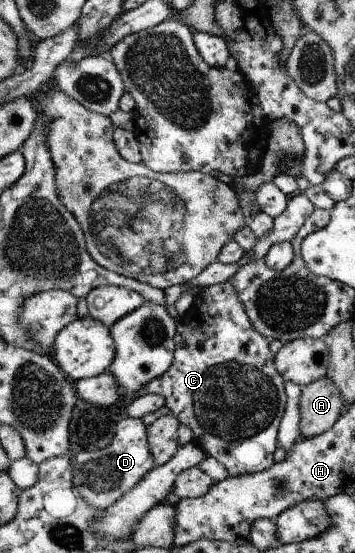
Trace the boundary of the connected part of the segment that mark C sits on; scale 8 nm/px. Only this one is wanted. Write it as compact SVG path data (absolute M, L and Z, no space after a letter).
M229 278L225 283L201 287L199 294L192 302L192 307L185 311L185 314L180 317L179 322L179 331L174 339L176 342L175 357L170 369L159 378L154 378L148 385L144 386L143 390L139 391L138 397L150 392L163 395L165 405L168 406L170 412L179 418L179 422L182 425L190 426L190 431L193 433L192 443L200 445L206 451L207 456L215 457L216 461L224 465L230 477L252 475L252 473L260 473L260 471L270 469L274 465L274 451L277 446L278 429L287 403L284 391L286 381L284 381L280 371L276 368L275 355L268 349L268 339L262 337L262 334L256 331L254 324L250 320L250 316L247 314L246 308L243 306L242 300L239 298L239 292L236 291L235 284Z

